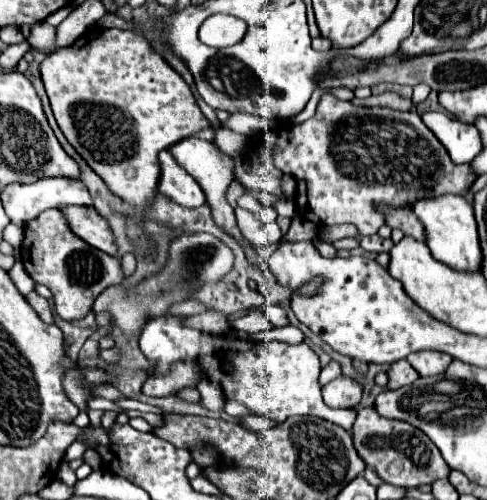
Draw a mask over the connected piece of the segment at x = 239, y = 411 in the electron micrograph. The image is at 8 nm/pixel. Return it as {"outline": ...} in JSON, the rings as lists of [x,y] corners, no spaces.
{"outline":[[[226,401],[224,406],[224,412],[234,417],[244,417],[246,415],[252,414],[242,404],[239,404],[238,402],[231,402],[231,401]]]}

